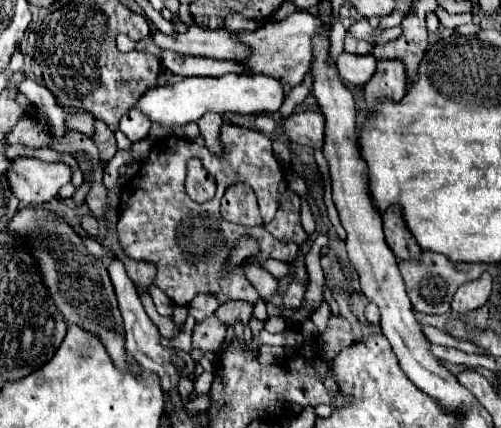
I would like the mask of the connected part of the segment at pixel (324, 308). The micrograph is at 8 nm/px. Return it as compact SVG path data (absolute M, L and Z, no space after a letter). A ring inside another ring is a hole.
M324 301L322 305L312 313L311 320L317 327L317 331L322 333L326 327L329 320L329 316L331 315L331 309L329 304Z

